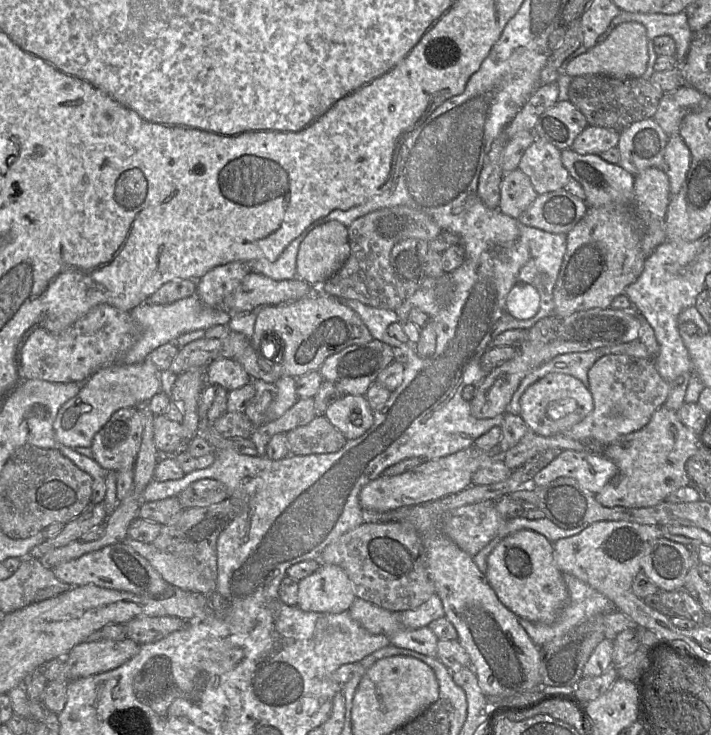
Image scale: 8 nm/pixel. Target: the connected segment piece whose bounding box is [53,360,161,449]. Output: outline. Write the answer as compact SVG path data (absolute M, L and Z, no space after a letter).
M147 360L134 364L115 362L102 367L85 381L75 397L69 399L59 409L53 422L58 443L73 449L76 447L91 447L95 434L108 422L114 412L121 408L138 407L141 404L148 405L151 398L161 392L160 372L153 363Z

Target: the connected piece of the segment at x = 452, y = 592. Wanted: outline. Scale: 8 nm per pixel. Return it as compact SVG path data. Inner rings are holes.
M547 449L529 459L526 463L514 470L504 481L488 485L470 485L454 494L447 495L437 500L413 505L403 506L384 513L367 513L367 522L402 522L411 524L418 534L423 550L423 561L428 576L435 587L435 594L441 599L445 617L453 624L457 633L458 641L469 654L471 667L473 668L479 686L487 698L508 698L514 695L531 692L541 688L540 676L540 647L536 646L527 632L518 622L511 610L504 606L496 593L489 585L485 574L475 564L472 556L461 550L441 529L442 518L450 511L460 506L478 503L486 500L497 500L502 496L509 495L517 490L525 489L532 483L534 476L551 463L562 450Z

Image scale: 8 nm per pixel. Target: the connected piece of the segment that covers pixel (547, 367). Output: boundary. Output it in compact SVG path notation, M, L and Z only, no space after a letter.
M598 348L587 352L562 354L540 365L520 383L507 407L507 412L519 415L520 398L525 390L550 373L563 373L580 380L588 389L588 371L599 358L610 352L610 348Z

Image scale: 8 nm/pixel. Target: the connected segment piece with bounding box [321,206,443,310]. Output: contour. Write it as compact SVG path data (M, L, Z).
M407 206L382 208L357 218L348 227L350 256L342 268L325 281L321 288L324 293L337 299L358 300L374 308L396 310L408 294L390 263L393 247L409 238L430 242L442 231L429 215Z

